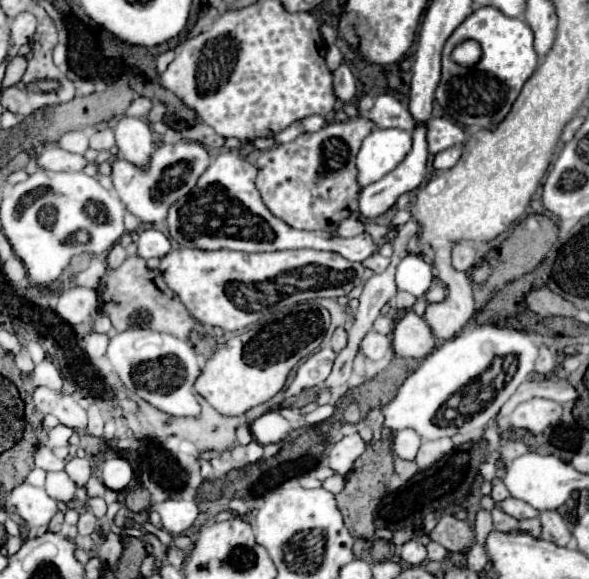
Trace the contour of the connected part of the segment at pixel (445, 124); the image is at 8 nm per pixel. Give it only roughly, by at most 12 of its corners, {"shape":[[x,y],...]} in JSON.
{"shape":[[433,117],[426,126],[432,154],[464,144],[462,126],[446,117]]}

